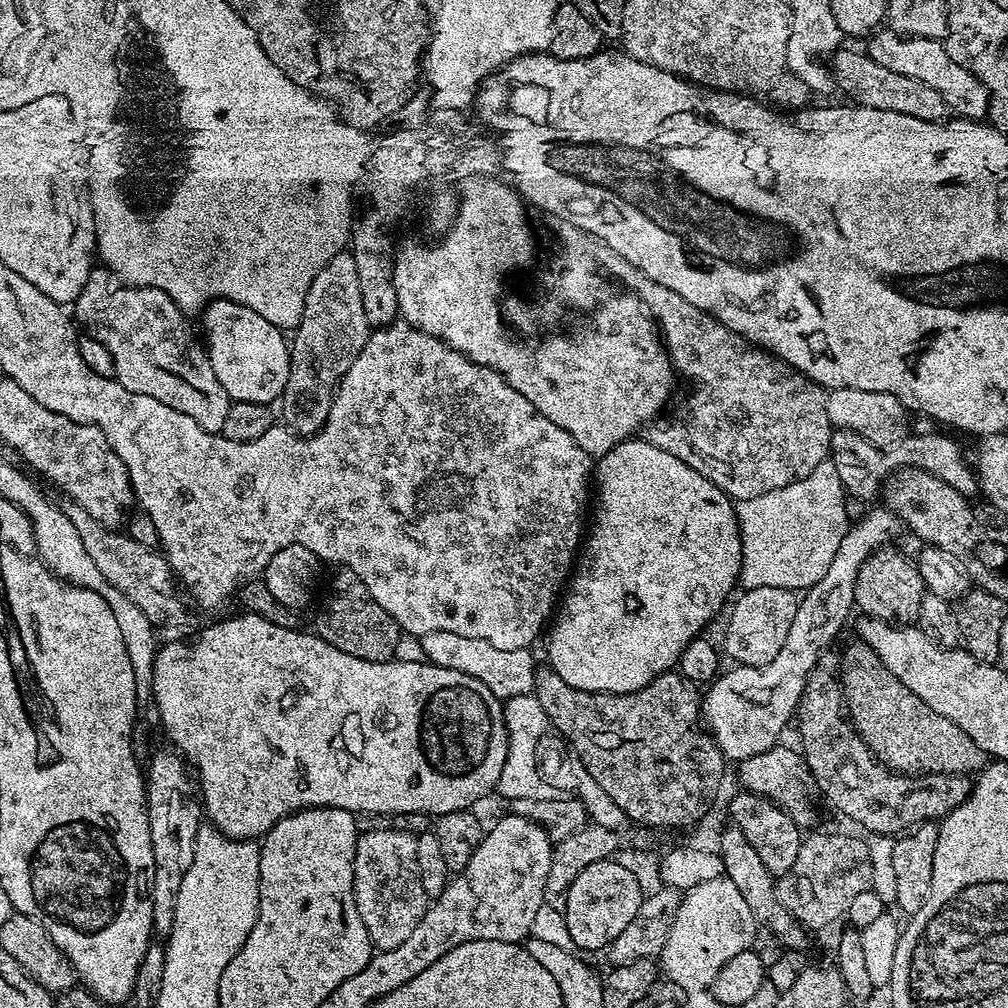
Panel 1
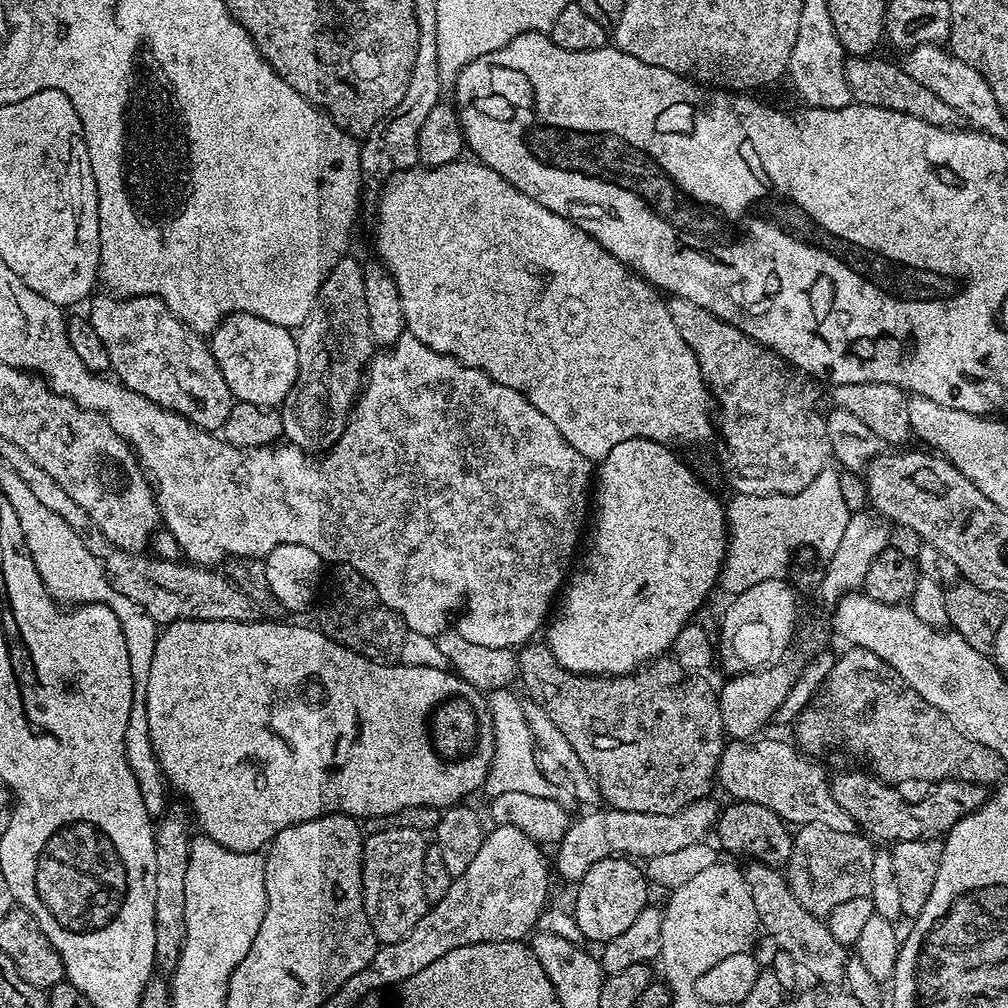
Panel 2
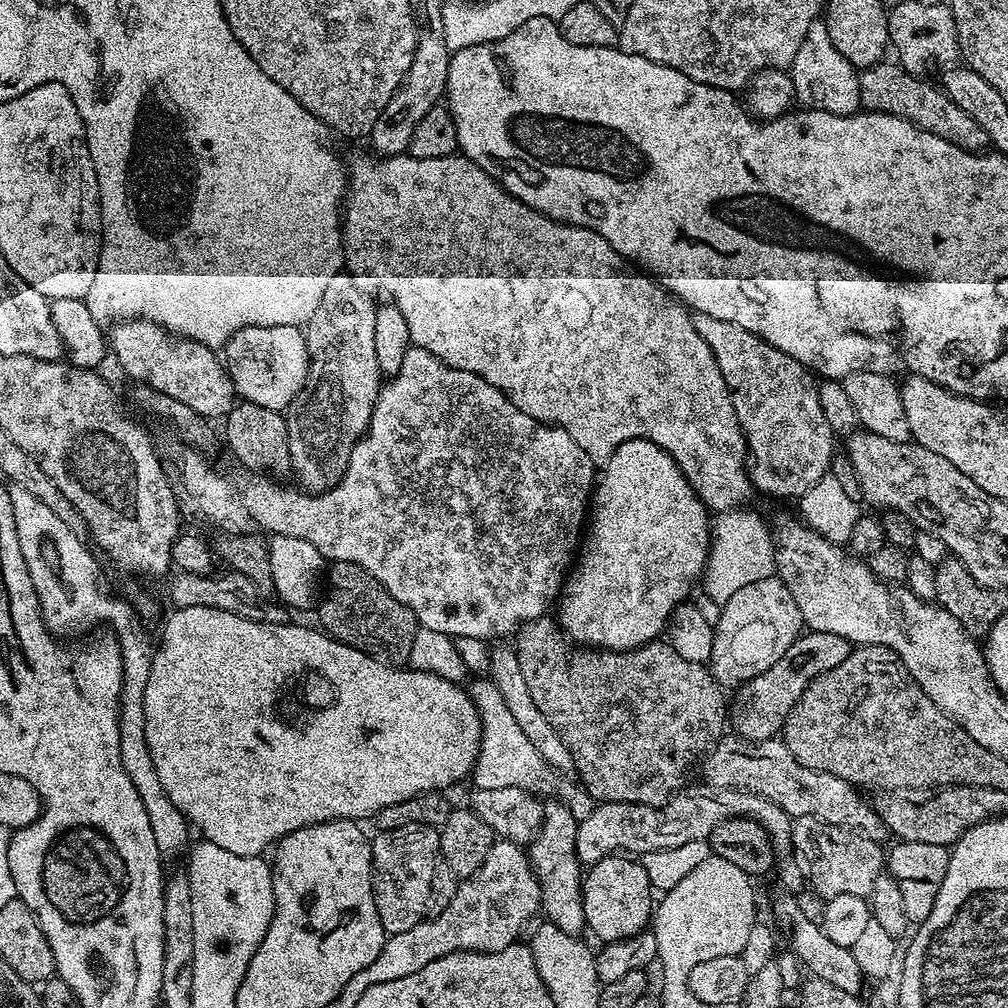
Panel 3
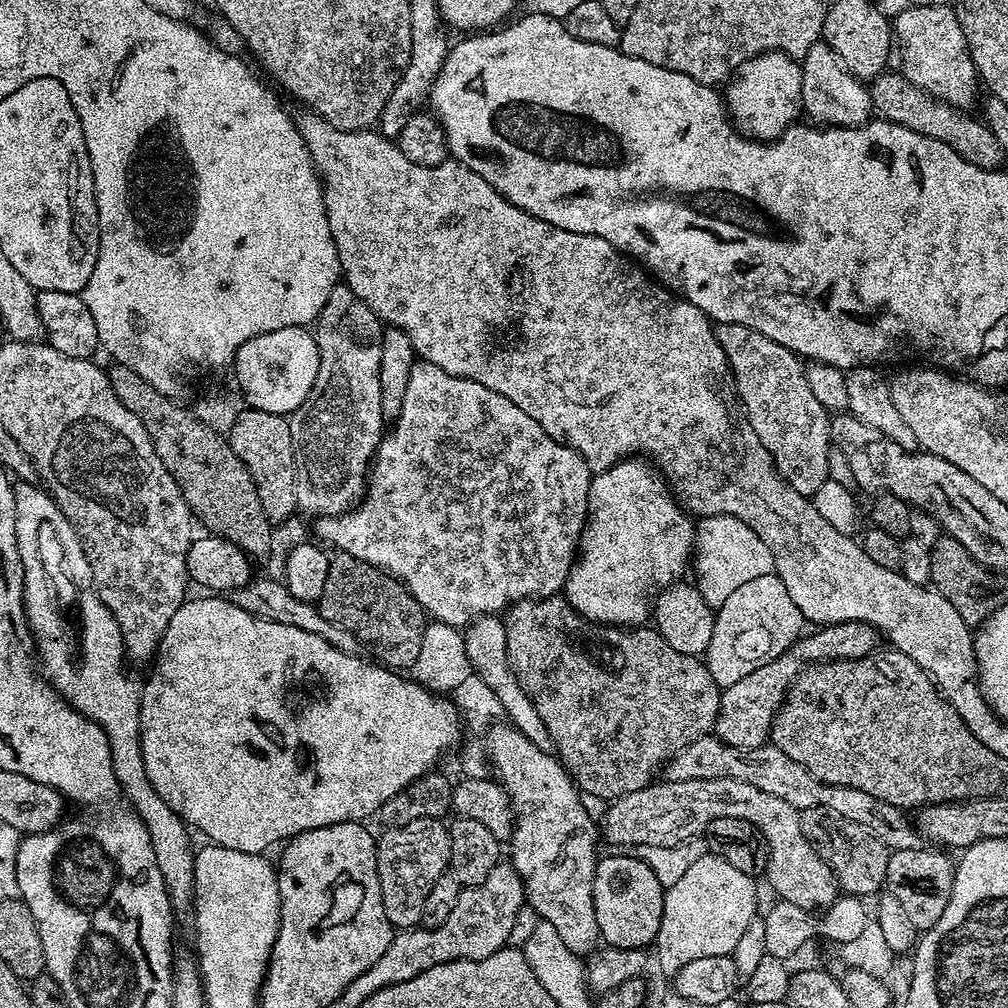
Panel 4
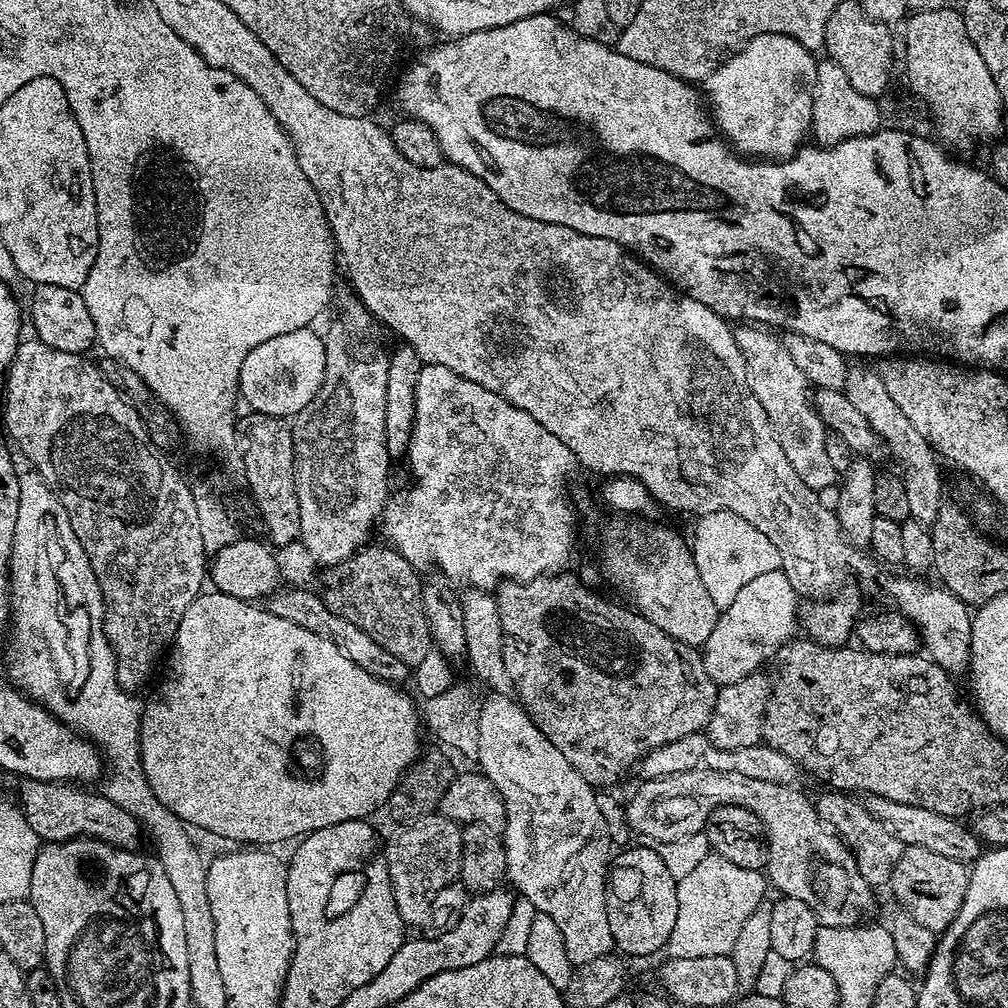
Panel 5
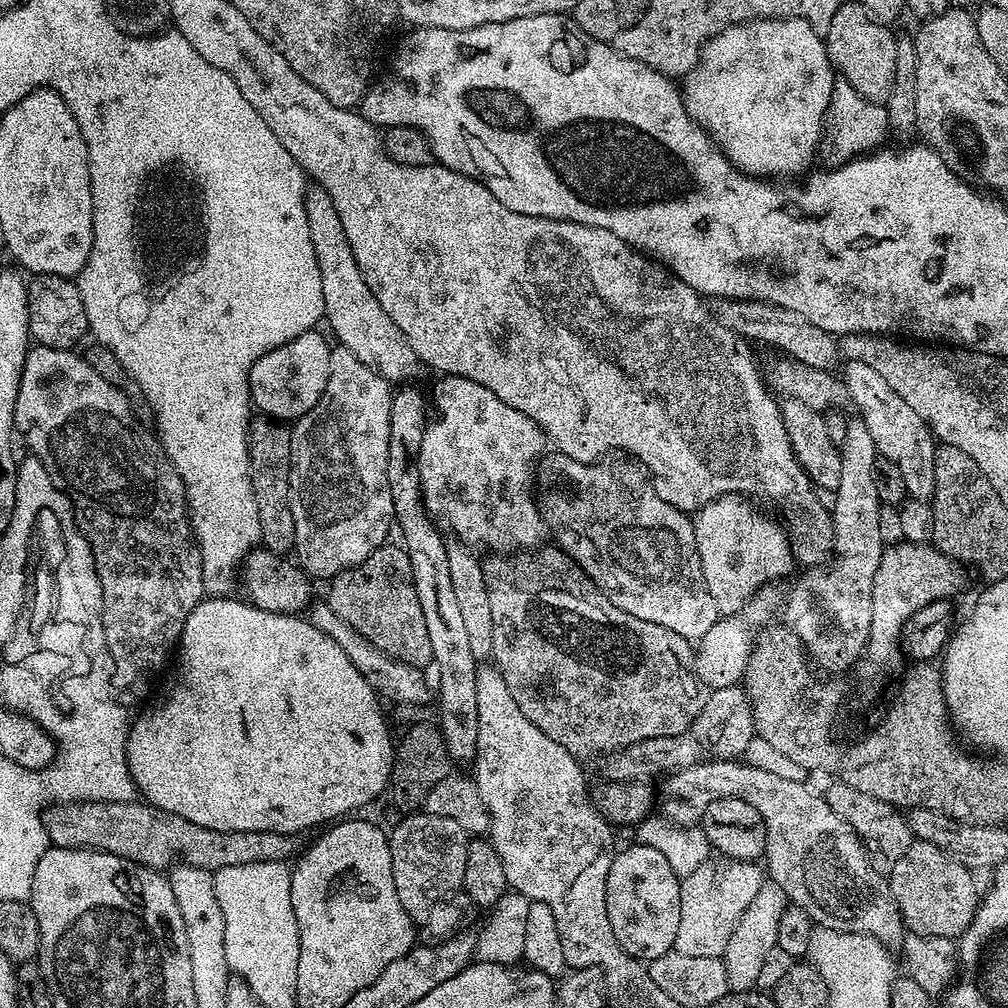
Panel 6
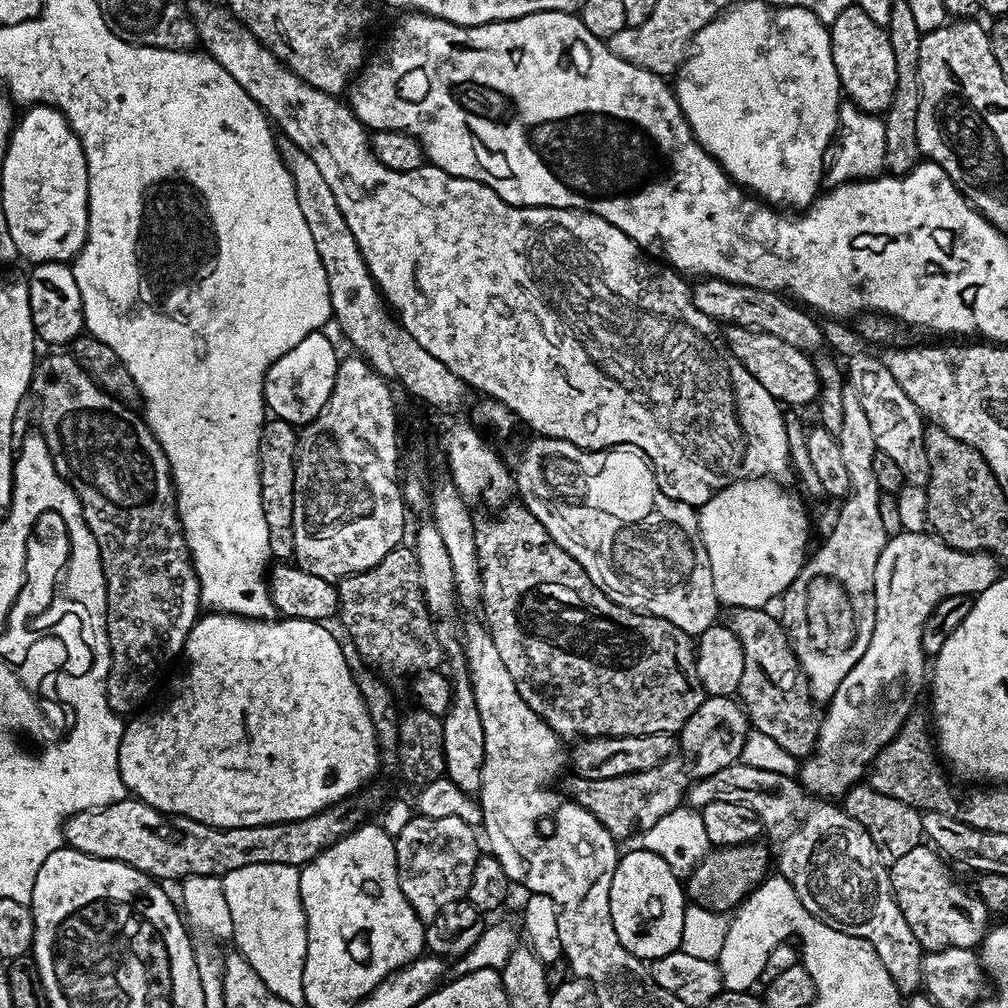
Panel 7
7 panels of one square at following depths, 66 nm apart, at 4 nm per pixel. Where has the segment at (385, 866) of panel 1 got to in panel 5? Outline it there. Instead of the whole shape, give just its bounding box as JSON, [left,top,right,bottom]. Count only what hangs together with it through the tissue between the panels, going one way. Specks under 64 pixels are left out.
[383,814,462,929]

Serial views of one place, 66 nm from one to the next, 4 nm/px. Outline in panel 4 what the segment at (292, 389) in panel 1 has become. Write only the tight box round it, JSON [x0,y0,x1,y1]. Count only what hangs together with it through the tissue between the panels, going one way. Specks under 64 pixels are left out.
[288,282,386,514]

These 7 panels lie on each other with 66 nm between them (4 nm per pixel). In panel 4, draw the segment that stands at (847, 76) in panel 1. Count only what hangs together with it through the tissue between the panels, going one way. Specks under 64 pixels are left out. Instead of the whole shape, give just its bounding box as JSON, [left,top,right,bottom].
[870,70,1006,170]

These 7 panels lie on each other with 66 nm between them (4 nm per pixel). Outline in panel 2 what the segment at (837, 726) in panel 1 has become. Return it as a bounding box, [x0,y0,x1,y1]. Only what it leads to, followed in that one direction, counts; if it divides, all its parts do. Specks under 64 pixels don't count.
[830,771,990,842]

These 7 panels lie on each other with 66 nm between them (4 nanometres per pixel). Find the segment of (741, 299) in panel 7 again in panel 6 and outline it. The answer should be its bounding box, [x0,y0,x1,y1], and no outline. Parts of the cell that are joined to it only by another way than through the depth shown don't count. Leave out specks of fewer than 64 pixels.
[716,300,842,372]

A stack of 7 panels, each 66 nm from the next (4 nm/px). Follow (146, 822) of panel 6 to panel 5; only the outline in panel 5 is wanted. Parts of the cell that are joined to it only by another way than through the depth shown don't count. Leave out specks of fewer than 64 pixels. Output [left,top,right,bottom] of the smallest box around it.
[18,780,142,850]

